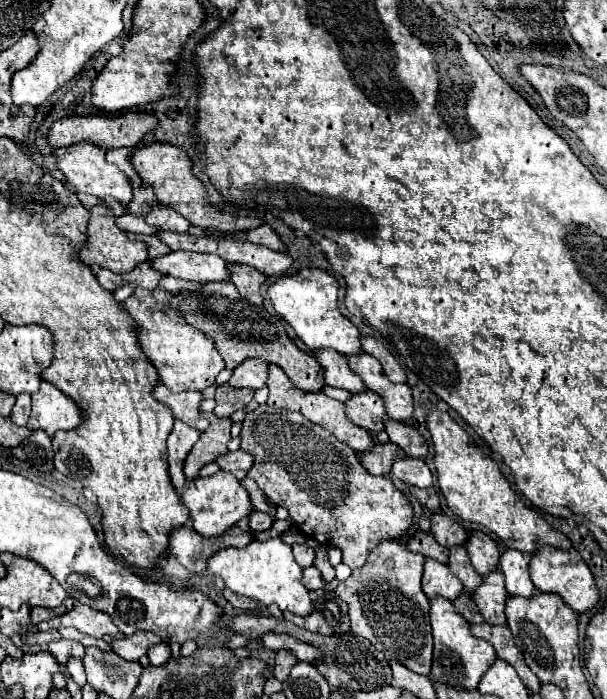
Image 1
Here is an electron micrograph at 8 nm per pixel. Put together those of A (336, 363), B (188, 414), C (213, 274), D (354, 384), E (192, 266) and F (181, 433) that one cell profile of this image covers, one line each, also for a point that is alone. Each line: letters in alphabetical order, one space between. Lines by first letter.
A D
B
C E
F

